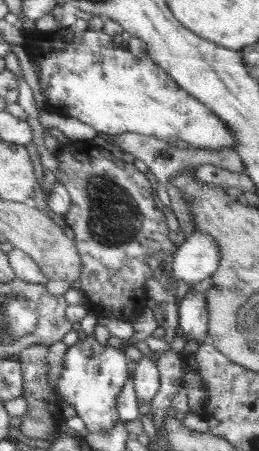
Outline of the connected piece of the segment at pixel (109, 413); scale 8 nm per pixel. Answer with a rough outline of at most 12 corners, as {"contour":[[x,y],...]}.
{"contour":[[93,334],[66,348],[53,390],[88,433],[113,435],[131,377]]}

